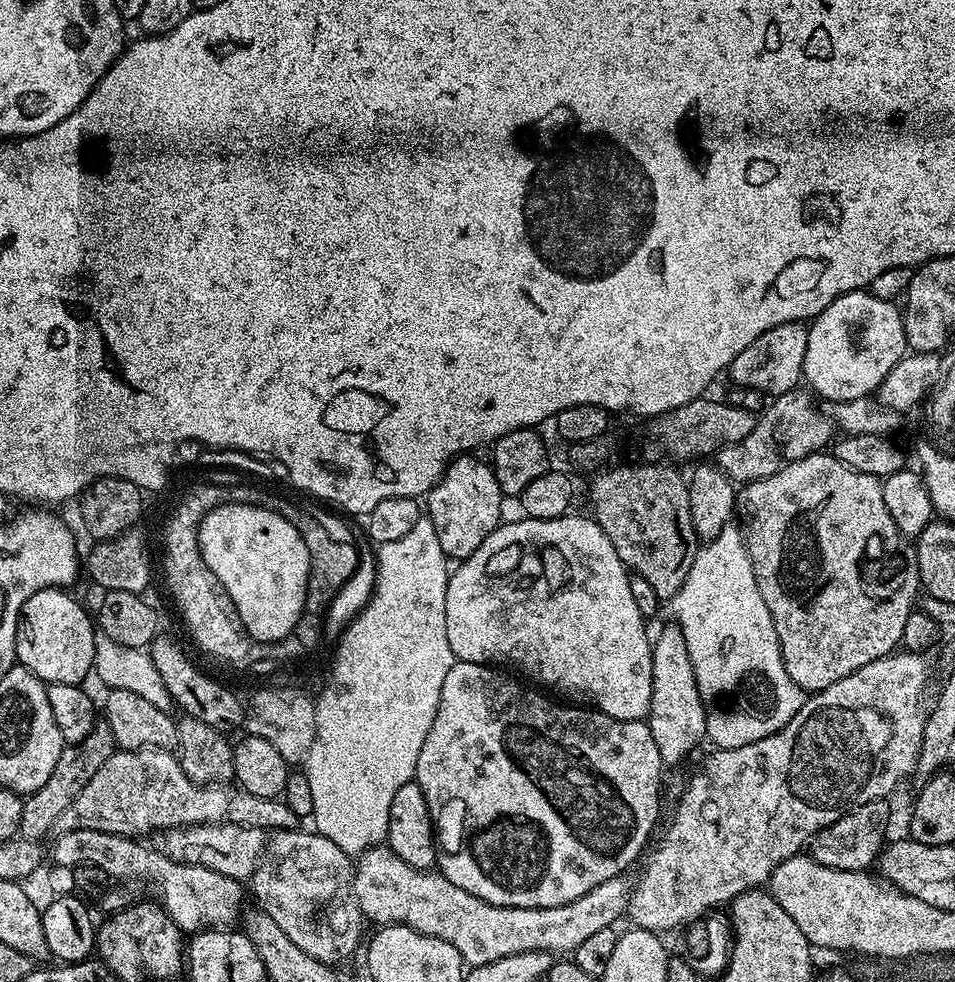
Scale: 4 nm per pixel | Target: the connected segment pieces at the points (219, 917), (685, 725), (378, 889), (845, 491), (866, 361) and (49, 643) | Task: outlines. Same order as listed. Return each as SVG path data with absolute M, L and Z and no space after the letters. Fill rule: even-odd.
M78 829L55 837L52 860L62 866L74 868L79 864L101 867L112 880L152 880L159 903L168 917L182 930L200 930L205 926L232 926L241 915L240 903L246 896L243 883L226 874L218 874L206 866L180 864L158 851L148 848L131 836L104 833L98 830Z
M678 624L664 627L653 639L651 660L651 710L646 718L654 737L661 763L680 763L707 737L708 713L694 678L693 663L686 645L685 635Z
M377 846L368 849L355 861L354 875L352 877L352 888L356 891L356 898L360 901L360 908L364 911L365 917L369 921L377 920L377 925L386 924L405 924L414 930L418 930L422 934L430 934L434 938L442 938L442 942L450 942L454 946L454 950L458 950L458 954L464 960L465 965L475 966L477 964L485 964L486 962L498 962L498 958L506 958L510 954L526 954L527 952L550 952L553 954L572 954L575 953L578 946L582 946L582 942L586 942L586 938L590 938L598 930L606 930L613 927L617 922L616 919L622 917L628 910L628 897L632 895L633 881L627 880L627 875L621 874L610 878L606 882L602 882L598 886L594 886L594 890L586 890L586 894L582 894L582 898L574 898L574 902L566 902L562 906L550 906L549 908L507 908L506 906L494 906L490 902L486 902L482 898L474 898L474 894L466 894L466 890L462 890L458 886L454 886L454 882L450 882L439 871L425 870L423 868L415 868L406 862L402 862L402 858L398 858L398 854L394 854L391 848L387 846Z
M827 451L815 452L813 456L802 458L798 462L790 462L782 466L774 474L770 474L761 480L753 480L751 484L745 484L739 489L738 504L748 519L746 527L746 543L750 562L754 566L754 578L758 582L758 590L762 594L762 602L770 610L774 618L774 630L778 634L778 642L782 650L784 668L790 674L792 680L805 693L820 692L826 686L834 686L846 674L854 674L862 666L874 662L878 658L889 655L902 641L902 630L906 630L906 618L914 611L914 603L921 591L920 571L916 561L916 549L909 537L903 536L894 526L894 518L890 518L890 510L886 510L886 498L882 498L884 489L881 477L862 474L850 466L846 466L835 455Z
M868 290L847 292L822 310L807 325L808 341L803 379L817 397L863 401L909 351L904 317L893 301L872 296Z
M43 588L30 598L20 608L20 619L16 621L16 658L19 667L30 670L45 685L78 684L83 685L84 679L90 676L95 662L95 636L98 628L93 617L71 596L71 591L64 588Z

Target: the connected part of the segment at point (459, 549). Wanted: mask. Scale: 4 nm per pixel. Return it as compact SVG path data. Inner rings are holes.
M461 454L445 468L437 484L426 493L426 516L434 522L434 530L438 530L438 542L442 542L442 550L449 561L464 560L487 542L488 535L500 524L500 500L502 493L491 464L478 462L471 454Z

